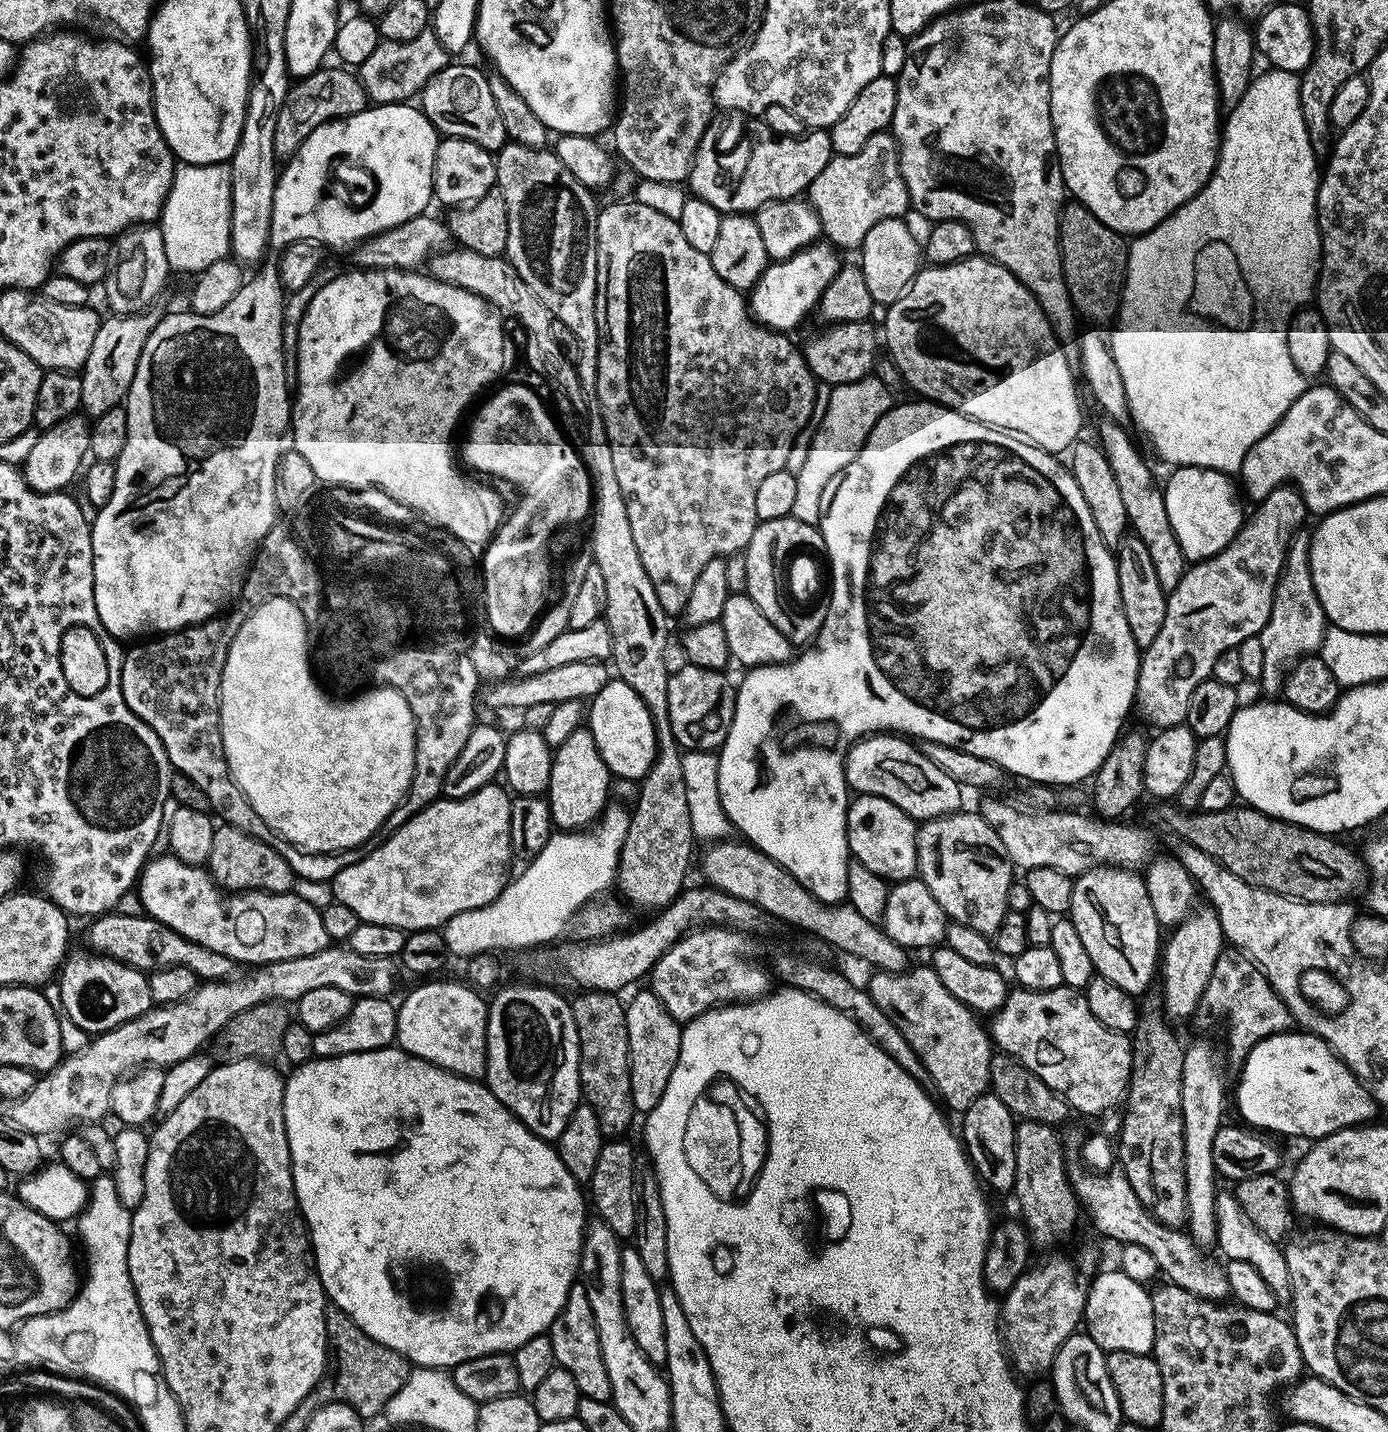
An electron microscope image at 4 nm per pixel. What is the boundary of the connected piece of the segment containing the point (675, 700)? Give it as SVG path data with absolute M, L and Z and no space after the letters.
M687 662L671 673L668 678L668 709L670 710L670 726L674 730L674 738L680 743L681 749L687 751L704 751L715 753L726 742L726 734L730 734L730 726L734 722L736 709L736 688L724 677L723 671L715 672L702 666L694 666Z

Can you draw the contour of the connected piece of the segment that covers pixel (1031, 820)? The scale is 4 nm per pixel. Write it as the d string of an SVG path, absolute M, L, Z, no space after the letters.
M984 800L978 805L980 816L1002 838L1006 854L1017 869L1050 866L1073 878L1092 868L1115 866L1140 870L1153 859L1152 836L1125 822L1101 820L1080 810L1033 811L1015 808L1004 800Z

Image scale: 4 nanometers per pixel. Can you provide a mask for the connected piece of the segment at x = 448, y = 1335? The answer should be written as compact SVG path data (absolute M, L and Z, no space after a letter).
M389 1046L389 1047L386 1047L386 1048L379 1048L379 1049L378 1049L378 1050L370 1050L370 1051L369 1051L369 1052L355 1052L355 1053L354 1053L354 1054L346 1054L346 1055L345 1055L345 1056L326 1056L326 1057L323 1057L323 1058L313 1058L313 1059L311 1059L311 1060L307 1060L307 1061L306 1061L306 1062L305 1062L305 1064L301 1064L301 1065L299 1065L299 1066L296 1066L296 1067L293 1067L293 1068L292 1068L292 1069L291 1069L291 1071L292 1071L292 1077L291 1077L291 1076L290 1076L290 1075L289 1075L289 1076L288 1076L288 1077L287 1077L287 1079L285 1079L285 1082L284 1082L284 1121L285 1121L285 1122L286 1122L286 1138L287 1138L287 1139L288 1139L288 1145L289 1145L289 1146L290 1146L290 1158L291 1158L291 1159L292 1159L292 1177L293 1177L293 1178L294 1178L294 1190L295 1190L295 1191L296 1191L296 1205L298 1205L298 1206L299 1206L299 1208L300 1208L300 1214L301 1214L301 1216L303 1216L303 1217L304 1217L304 1222L305 1222L305 1225L306 1225L306 1227L307 1227L307 1229L308 1229L308 1234L309 1234L309 1237L310 1237L310 1239L311 1239L311 1242L312 1242L312 1254L313 1254L313 1256L315 1256L315 1257L316 1257L316 1269L317 1269L317 1270L318 1270L318 1274L319 1274L319 1275L320 1275L320 1281L321 1281L321 1282L322 1282L322 1286L323 1286L323 1287L324 1287L324 1291L325 1291L325 1293L326 1293L326 1296L327 1296L327 1299L328 1299L328 1300L329 1300L329 1301L331 1301L331 1303L332 1303L332 1304L333 1304L333 1305L335 1305L335 1307L338 1307L338 1308L340 1308L340 1309L341 1309L341 1310L342 1310L342 1311L344 1311L344 1313L345 1313L345 1314L346 1314L346 1315L348 1315L348 1317L349 1317L349 1318L350 1318L350 1319L351 1319L351 1320L352 1320L352 1321L353 1321L353 1322L355 1322L355 1323L356 1323L356 1325L358 1325L358 1326L359 1326L359 1327L360 1327L360 1329L361 1329L361 1330L363 1330L363 1331L364 1331L364 1332L365 1332L365 1333L366 1333L366 1334L370 1334L370 1338L374 1338L374 1339L375 1339L375 1340L377 1340L377 1341L378 1341L378 1342L382 1342L382 1346L390 1346L390 1350L398 1350L398 1354L402 1354L402 1355L403 1355L403 1356L404 1356L404 1357L405 1357L405 1358L406 1358L406 1359L408 1359L408 1360L409 1360L409 1361L410 1361L410 1362L411 1362L411 1363L412 1363L412 1364L413 1364L413 1365L416 1365L416 1366L419 1366L419 1367L422 1367L422 1368L438 1368L438 1369L441 1369L441 1370L451 1370L451 1369L453 1369L453 1368L455 1368L455 1367L456 1367L456 1365L458 1365L458 1364L461 1364L461 1363L462 1363L462 1362L466 1362L466 1361L467 1361L467 1360L469 1360L469 1359L470 1359L470 1358L478 1358L478 1357L479 1357L479 1356L489 1356L489 1355L490 1355L490 1354L494 1354L494 1353L495 1353L495 1352L506 1352L506 1353L509 1353L509 1354L511 1354L511 1353L513 1353L513 1352L515 1352L515 1351L516 1351L516 1348L517 1348L517 1347L518 1347L518 1346L522 1346L522 1342L530 1342L530 1338L534 1338L534 1337L535 1337L535 1336L542 1336L542 1335L545 1335L545 1333L547 1333L547 1332L548 1332L548 1331L549 1331L549 1329L551 1329L551 1326L552 1326L552 1323L553 1323L553 1322L554 1322L554 1318L558 1318L558 1314L559 1314L559 1313L560 1313L560 1312L561 1312L561 1311L562 1311L562 1310L563 1310L563 1308L564 1308L564 1303L565 1303L565 1302L566 1302L566 1298L567 1298L567 1297L568 1297L568 1295L569 1295L569 1294L570 1294L570 1290L571 1290L571 1289L572 1289L572 1286L573 1286L573 1284L575 1284L575 1283L577 1283L577 1280L578 1280L578 1273L579 1273L579 1271L580 1271L580 1251L581 1251L581 1250L582 1250L582 1246L583 1246L583 1245L584 1245L584 1229L585 1229L585 1227L586 1227L586 1225L587 1225L587 1223L588 1223L588 1221L589 1221L589 1219L590 1219L590 1212L589 1212L589 1209L588 1209L588 1208L587 1208L587 1207L586 1207L586 1192L585 1192L585 1189L584 1189L584 1192L583 1192L583 1190L582 1190L582 1189L580 1189L580 1188L583 1188L583 1187L582 1187L582 1184L581 1184L581 1181L578 1181L578 1180L576 1180L576 1179L575 1179L575 1178L574 1178L574 1174L570 1174L570 1170L566 1170L566 1166L562 1166L562 1158L561 1158L561 1157L560 1157L560 1155L558 1155L558 1153L556 1153L556 1149L555 1149L555 1147L553 1147L553 1145L552 1145L552 1144L551 1144L551 1143L549 1143L549 1141L547 1141L547 1140L543 1140L543 1138L541 1138L541 1136L536 1136L536 1135L534 1135L534 1134L533 1134L533 1132L531 1132L531 1130L530 1130L530 1129L529 1129L529 1128L528 1128L528 1127L527 1127L527 1126L525 1126L525 1124L524 1124L524 1123L523 1123L523 1122L522 1122L522 1121L521 1121L521 1120L520 1120L520 1119L519 1119L519 1118L517 1118L517 1116L516 1116L516 1115L514 1115L514 1113L513 1113L513 1112L511 1112L511 1110L510 1110L510 1109L509 1109L509 1108L507 1108L507 1107L506 1107L506 1105L505 1105L505 1104L503 1104L503 1103L502 1103L502 1101L501 1101L501 1100L500 1100L500 1099L499 1099L499 1098L498 1098L498 1097L496 1097L496 1095L494 1095L494 1094L493 1094L493 1093L492 1093L492 1092L491 1092L491 1090L490 1090L490 1089L488 1089L488 1085L487 1085L487 1083L484 1083L484 1082L481 1082L481 1081L480 1081L480 1080L479 1080L479 1079L476 1079L476 1078L469 1078L469 1077L466 1077L466 1076L460 1076L460 1075L458 1075L458 1074L457 1074L457 1072L448 1072L448 1071L447 1071L447 1070L446 1070L446 1069L444 1069L444 1068L440 1068L440 1067L439 1067L439 1066L438 1066L438 1065L437 1065L437 1064L432 1064L432 1063L431 1063L431 1062L430 1062L430 1061L429 1061L429 1060L423 1060L423 1059L422 1059L422 1058L418 1058L418 1057L417 1057L417 1056L411 1056L411 1054L410 1054L410 1053L408 1053L408 1052L405 1052L405 1051L404 1051L404 1049L403 1049L403 1048L401 1048L401 1047L399 1047L399 1046Z

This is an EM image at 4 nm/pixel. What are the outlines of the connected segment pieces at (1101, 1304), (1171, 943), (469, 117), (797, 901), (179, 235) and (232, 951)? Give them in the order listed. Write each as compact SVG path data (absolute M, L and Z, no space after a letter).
M1119 1270L1102 1272L1088 1285L1088 1301L1082 1317L1087 1335L1092 1336L1105 1353L1129 1352L1149 1355L1156 1333L1152 1292L1145 1285L1134 1282L1134 1278L1126 1278L1126 1274Z
M1210 906L1197 907L1189 912L1181 924L1171 929L1172 936L1163 941L1162 961L1158 966L1158 980L1164 983L1164 1008L1169 1021L1184 1020L1201 1003L1210 974L1220 955L1225 951L1224 931L1216 912Z
M450 62L442 71L434 74L434 78L430 78L430 82L426 82L424 89L418 93L418 107L424 117L435 126L437 133L445 137L469 140L493 154L509 143L506 125L502 122L502 114L498 114L498 105L494 102L494 94L490 91L488 76L480 73L472 64Z
M736 838L721 839L717 843L709 843L704 849L704 861L700 868L709 885L734 898L742 898L742 902L754 902L762 910L776 917L781 925L793 924L820 940L825 940L832 948L861 960L864 964L873 964L871 967L877 972L902 972L909 967L909 953L890 934L884 932L880 924L871 924L854 910L850 903L827 904L816 900L794 874L790 874L774 858L765 852L759 852L747 842Z
M227 163L180 164L158 221L169 269L198 274L225 259L230 252L231 214L232 169Z
M171 854L163 855L149 859L140 873L138 893L144 907L141 909L182 934L182 938L206 946L206 950L226 954L226 958L240 966L263 966L274 960L318 954L318 950L329 947L320 909L292 892L229 892L219 887L203 867L183 864Z

